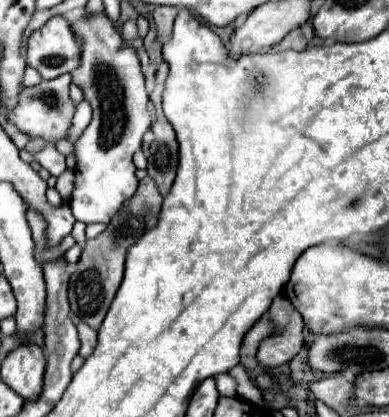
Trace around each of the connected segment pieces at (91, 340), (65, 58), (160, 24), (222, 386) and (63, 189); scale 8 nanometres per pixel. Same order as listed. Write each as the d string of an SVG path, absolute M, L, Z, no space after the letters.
M78 323L78 335L80 335L80 341L82 341L82 347L80 347L80 355L82 357L90 357L96 343L98 343L98 333L88 327L86 323Z
M54 15L42 29L28 39L26 61L42 79L72 73L80 65L82 41L72 33L72 25L62 15Z
M156 7L154 9L154 23L156 23L156 33L158 33L158 41L164 45L164 41L170 39L172 35L172 23L176 17L176 9L174 7Z
M220 373L214 379L216 379L220 395L224 395L224 397L234 397L236 395L236 381L228 373Z
M66 171L58 177L58 183L56 183L56 189L58 193L62 195L62 201L68 203L70 201L70 195L72 195L72 189L74 189L74 171Z

